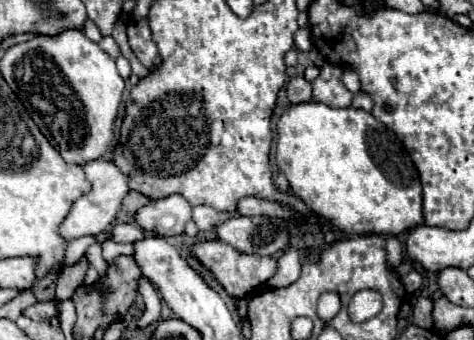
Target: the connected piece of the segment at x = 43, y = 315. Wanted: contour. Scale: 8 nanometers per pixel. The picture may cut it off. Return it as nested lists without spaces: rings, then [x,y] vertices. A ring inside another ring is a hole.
[[[49,299],[49,301],[37,301],[35,305],[31,305],[29,309],[23,311],[23,315],[35,319],[35,321],[47,321],[51,317],[59,317],[59,309],[57,309],[57,301]]]

